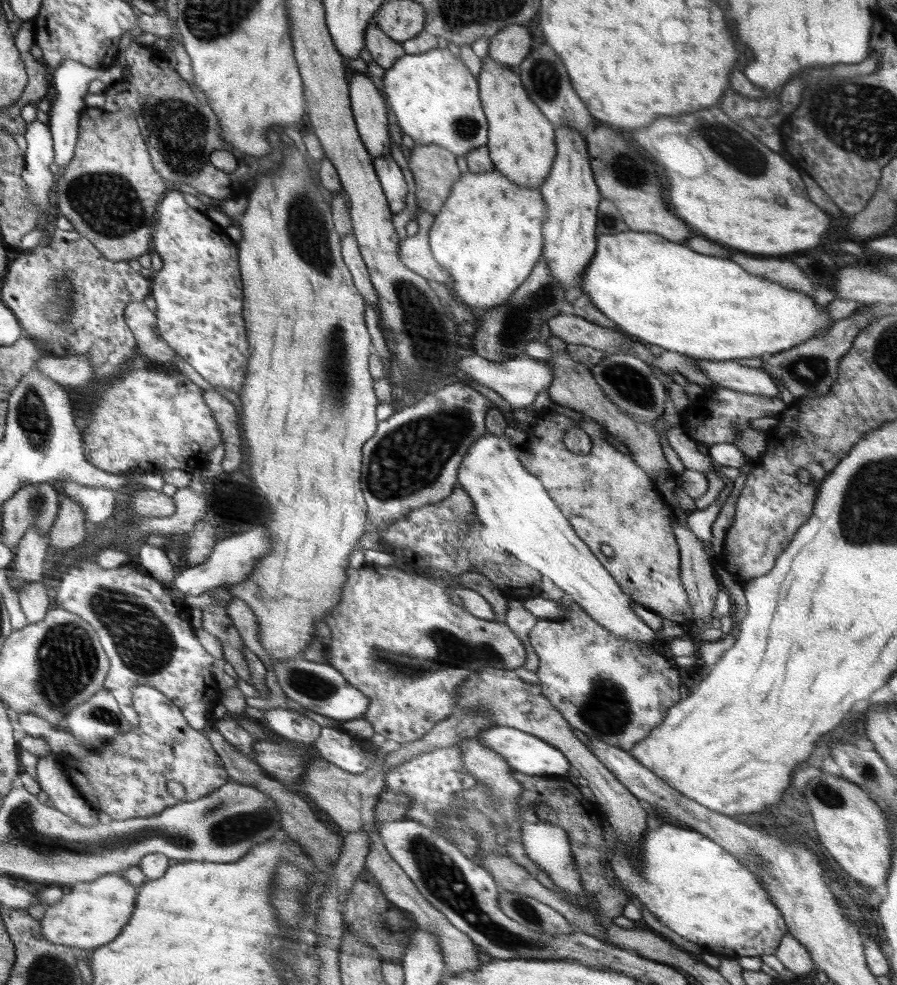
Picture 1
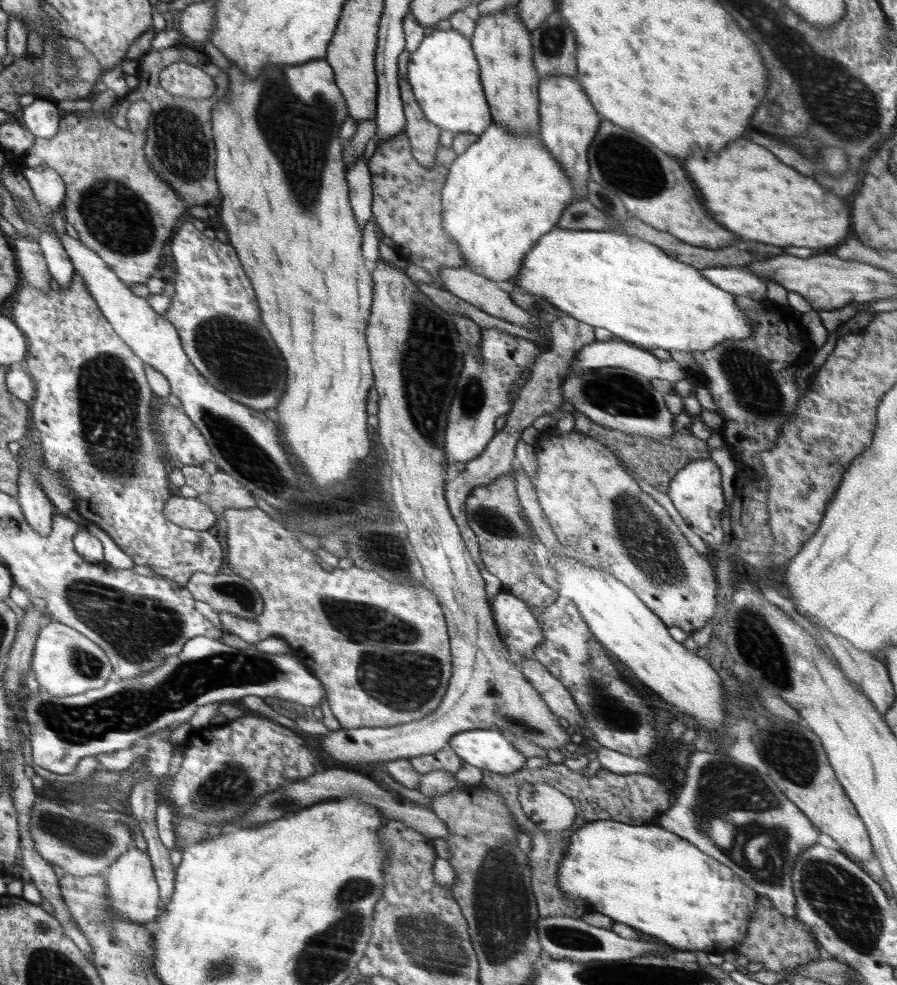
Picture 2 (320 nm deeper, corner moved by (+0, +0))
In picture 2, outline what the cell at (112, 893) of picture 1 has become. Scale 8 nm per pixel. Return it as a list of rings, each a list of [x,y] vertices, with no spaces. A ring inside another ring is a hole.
[[[132,846],[128,852],[121,854],[104,873],[109,890],[109,905],[115,914],[115,919],[126,919],[138,924],[154,922],[161,910],[160,884],[157,882],[153,861],[146,851]]]

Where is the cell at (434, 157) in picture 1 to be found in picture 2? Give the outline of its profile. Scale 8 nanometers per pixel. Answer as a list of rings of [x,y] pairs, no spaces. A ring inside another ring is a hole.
[[[399,79],[399,85],[406,119],[405,132],[411,144],[413,157],[423,167],[431,167],[437,153],[441,130],[425,117],[412,87],[408,84],[408,79]]]

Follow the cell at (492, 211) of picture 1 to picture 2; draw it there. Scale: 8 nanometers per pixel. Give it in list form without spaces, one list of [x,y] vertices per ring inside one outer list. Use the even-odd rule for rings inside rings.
[[[493,120],[484,132],[462,154],[457,155],[449,166],[449,174],[441,190],[442,228],[450,242],[458,248],[465,266],[492,282],[507,287],[525,256],[534,244],[557,227],[566,208],[572,205],[575,190],[565,170],[558,164],[538,135],[521,135],[504,131],[502,125]]]

